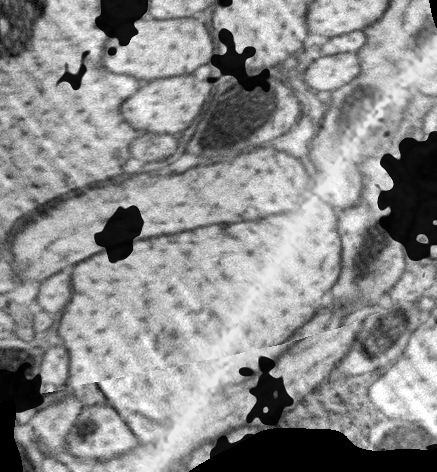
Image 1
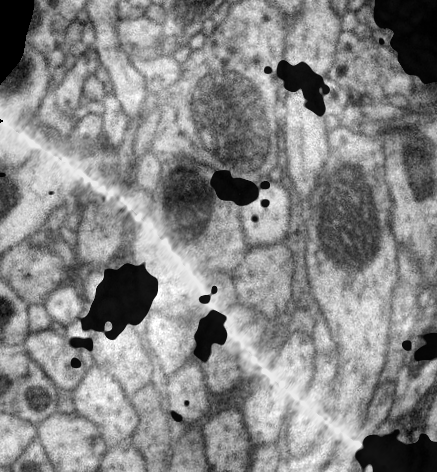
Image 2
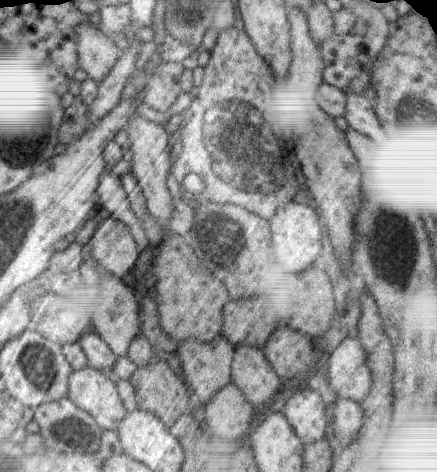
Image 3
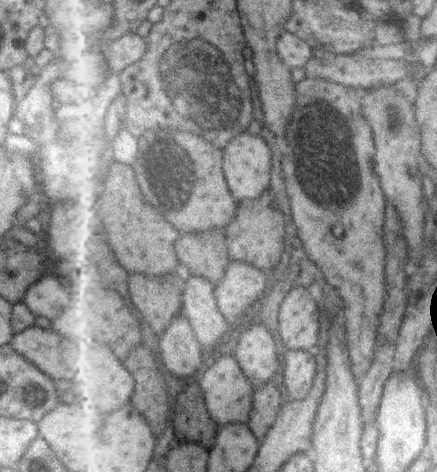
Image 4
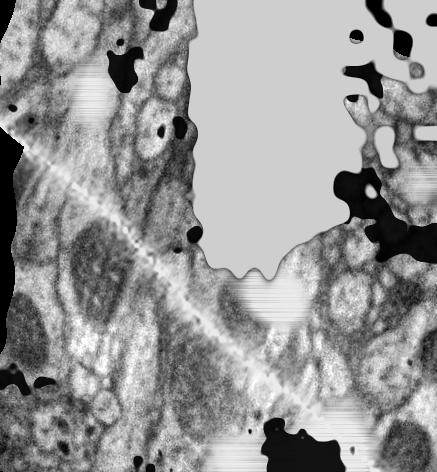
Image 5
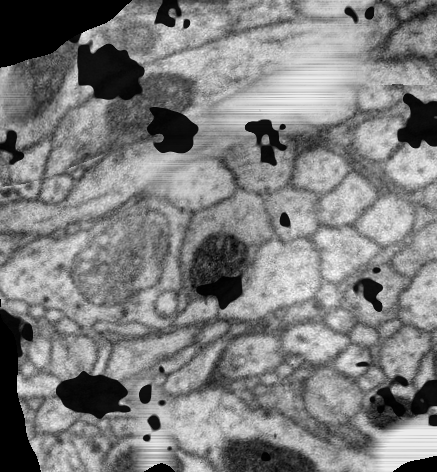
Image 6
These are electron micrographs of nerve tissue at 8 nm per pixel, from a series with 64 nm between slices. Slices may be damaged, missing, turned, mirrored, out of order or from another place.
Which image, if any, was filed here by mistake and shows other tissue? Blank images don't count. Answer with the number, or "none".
1

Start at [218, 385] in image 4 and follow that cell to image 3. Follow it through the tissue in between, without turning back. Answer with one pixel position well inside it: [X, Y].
[279, 452]

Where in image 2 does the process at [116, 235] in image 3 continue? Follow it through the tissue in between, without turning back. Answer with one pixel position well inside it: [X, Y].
[101, 237]

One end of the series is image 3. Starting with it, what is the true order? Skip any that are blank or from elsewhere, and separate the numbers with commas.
3, 6, 5, 2, 4

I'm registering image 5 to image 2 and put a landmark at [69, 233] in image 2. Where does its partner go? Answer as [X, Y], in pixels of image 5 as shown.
[382, 300]

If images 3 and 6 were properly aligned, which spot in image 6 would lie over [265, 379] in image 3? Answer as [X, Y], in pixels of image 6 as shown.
[354, 186]

